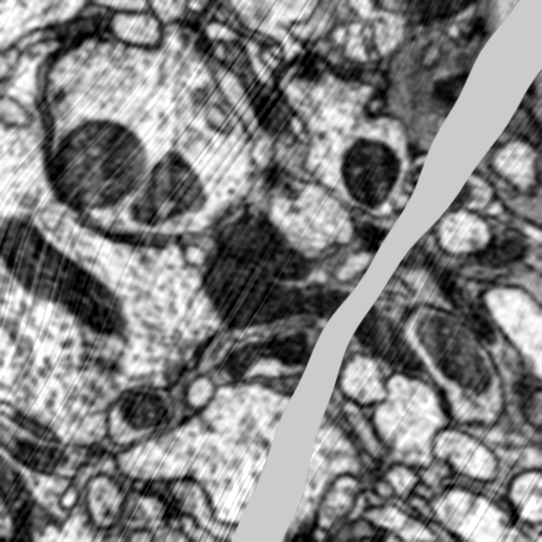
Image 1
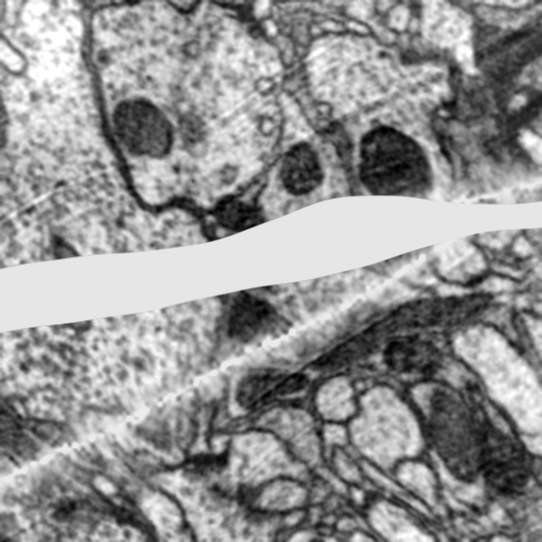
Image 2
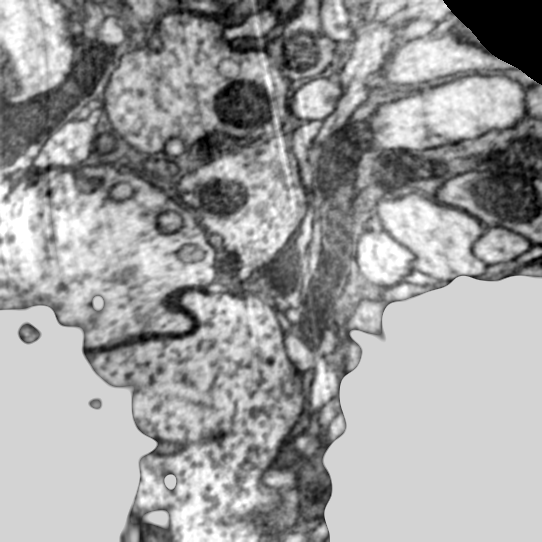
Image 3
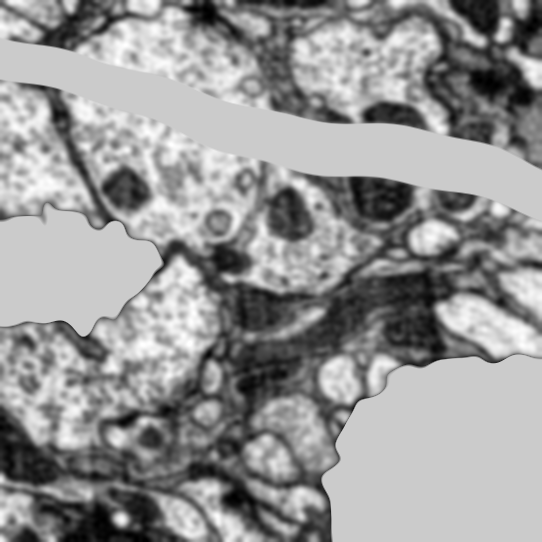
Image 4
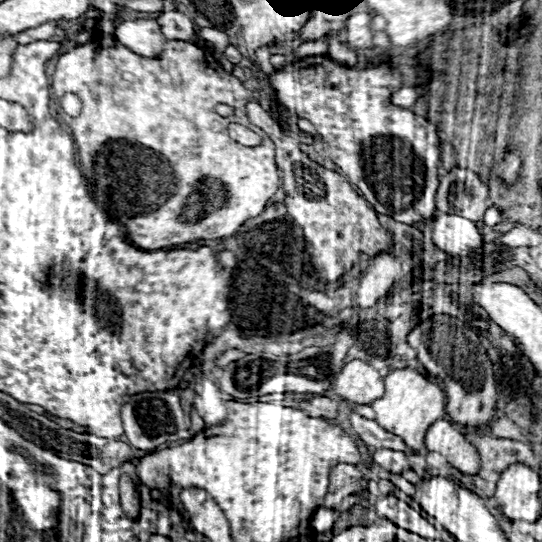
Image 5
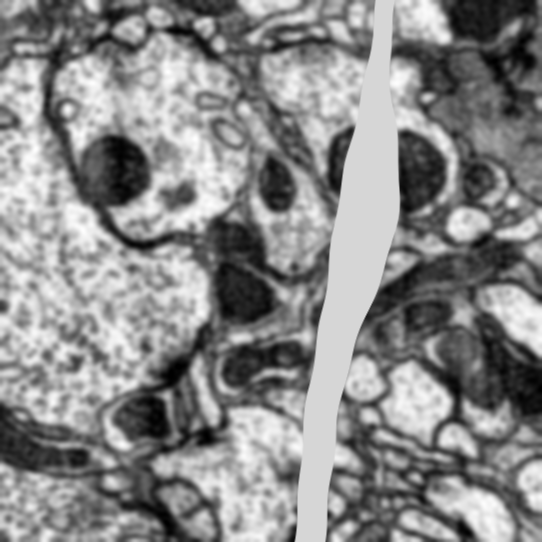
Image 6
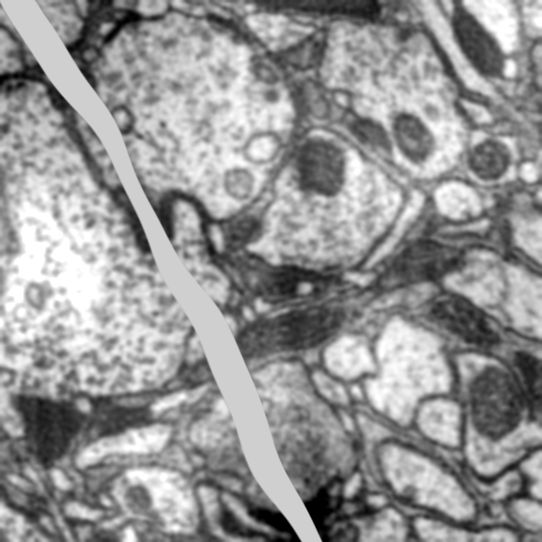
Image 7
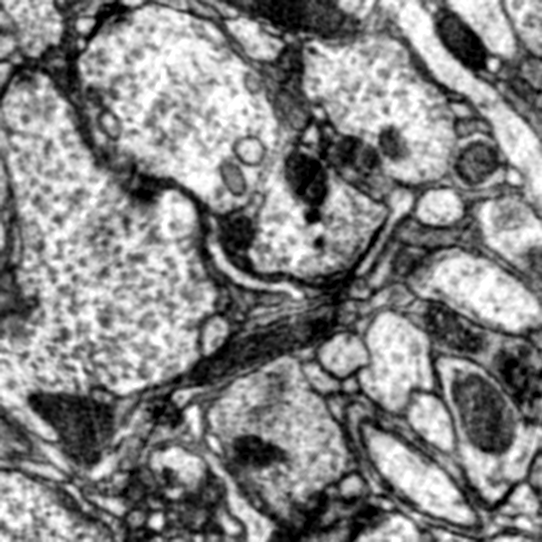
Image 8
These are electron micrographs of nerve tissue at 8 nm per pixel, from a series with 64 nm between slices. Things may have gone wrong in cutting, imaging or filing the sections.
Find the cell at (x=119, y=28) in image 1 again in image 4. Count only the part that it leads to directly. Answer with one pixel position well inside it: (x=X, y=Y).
(x=145, y=1)

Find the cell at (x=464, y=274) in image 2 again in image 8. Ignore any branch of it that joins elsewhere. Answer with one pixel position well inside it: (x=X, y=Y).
(x=437, y=208)

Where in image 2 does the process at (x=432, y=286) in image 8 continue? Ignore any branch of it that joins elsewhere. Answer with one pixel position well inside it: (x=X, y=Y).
(x=510, y=382)

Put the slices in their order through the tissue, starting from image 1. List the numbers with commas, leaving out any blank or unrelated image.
1, 5, 6, 2, 4, 3, 7, 8

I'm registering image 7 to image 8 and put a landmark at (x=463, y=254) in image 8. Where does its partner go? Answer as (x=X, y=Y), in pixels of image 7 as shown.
(x=486, y=250)

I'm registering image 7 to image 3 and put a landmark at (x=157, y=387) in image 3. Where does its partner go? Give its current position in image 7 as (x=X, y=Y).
(x=82, y=260)

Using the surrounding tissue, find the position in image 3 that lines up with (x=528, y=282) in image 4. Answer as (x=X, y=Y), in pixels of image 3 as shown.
(x=427, y=57)

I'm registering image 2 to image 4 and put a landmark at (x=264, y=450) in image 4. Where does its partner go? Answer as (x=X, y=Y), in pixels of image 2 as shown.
(x=252, y=449)

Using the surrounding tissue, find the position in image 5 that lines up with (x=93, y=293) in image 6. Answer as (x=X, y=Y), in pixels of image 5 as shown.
(x=97, y=300)

